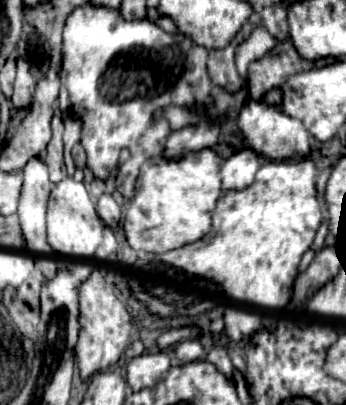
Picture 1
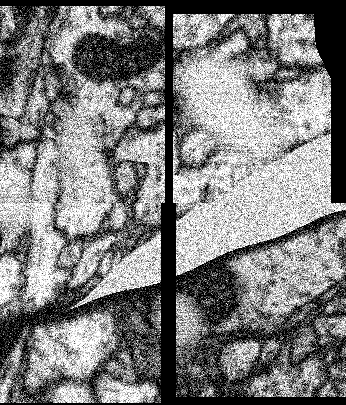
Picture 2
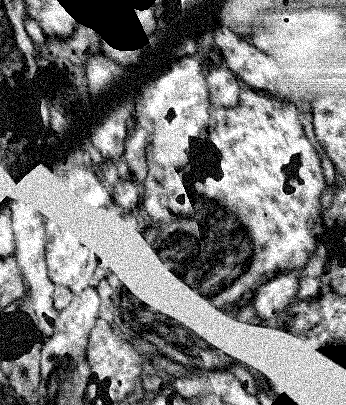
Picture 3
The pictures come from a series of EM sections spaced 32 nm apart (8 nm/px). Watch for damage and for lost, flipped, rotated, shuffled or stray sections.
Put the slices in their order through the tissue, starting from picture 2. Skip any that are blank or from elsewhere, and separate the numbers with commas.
2, 1, 3

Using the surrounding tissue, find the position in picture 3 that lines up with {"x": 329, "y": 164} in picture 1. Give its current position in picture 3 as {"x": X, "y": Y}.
{"x": 309, "y": 105}

